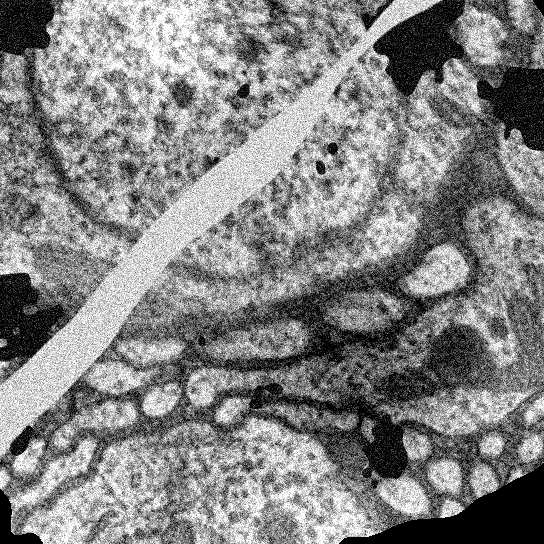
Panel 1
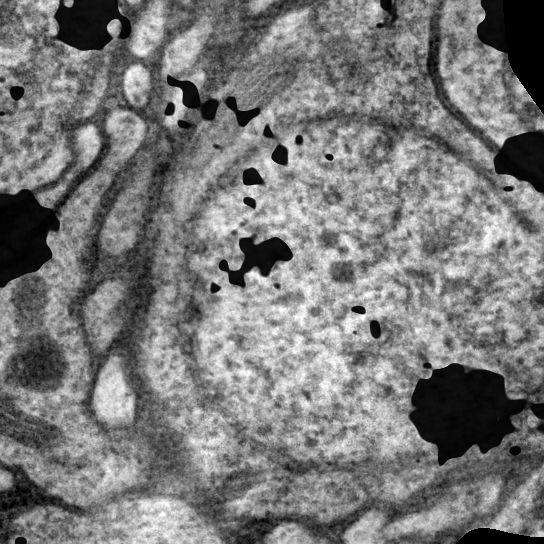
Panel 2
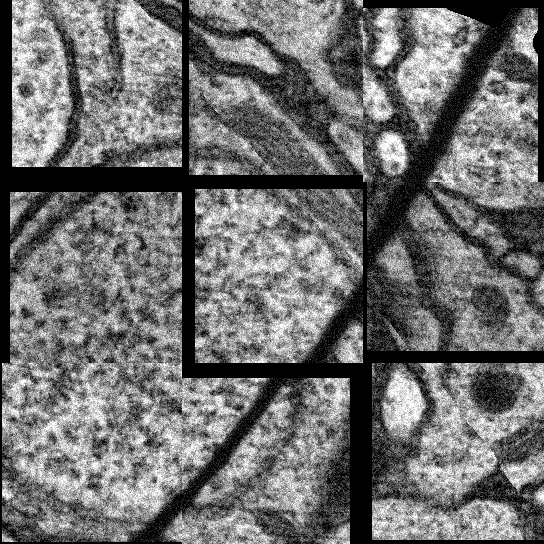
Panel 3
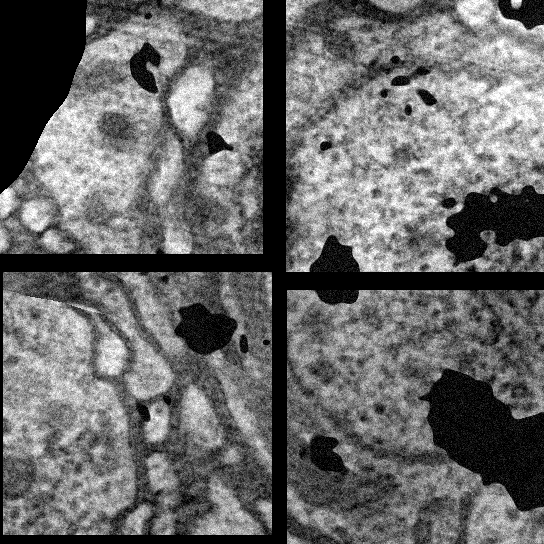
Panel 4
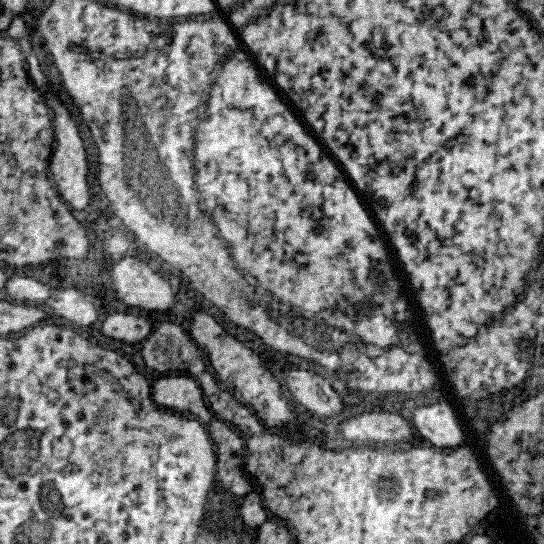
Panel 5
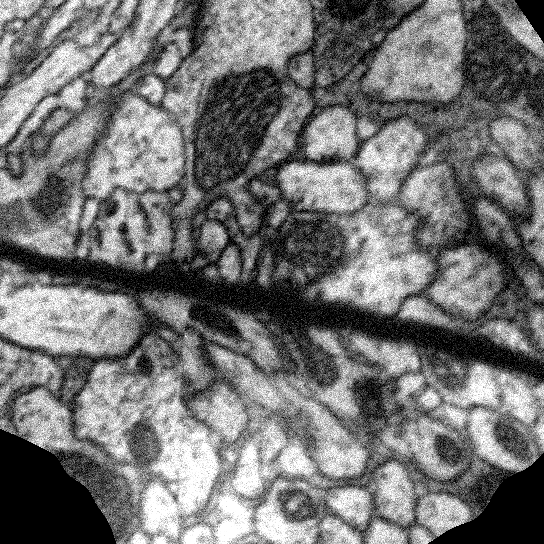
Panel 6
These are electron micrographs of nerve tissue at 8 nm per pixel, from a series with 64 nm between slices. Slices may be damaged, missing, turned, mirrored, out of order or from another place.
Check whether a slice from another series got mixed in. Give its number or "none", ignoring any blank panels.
6

